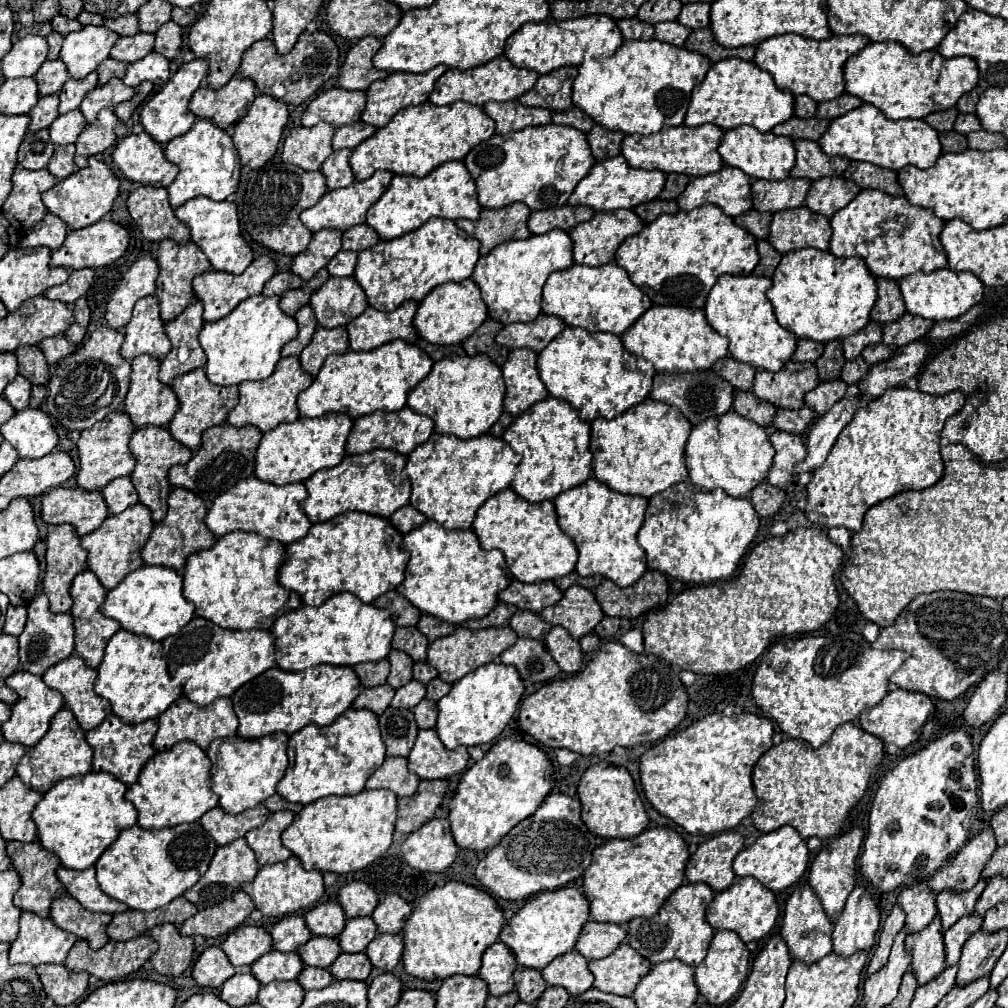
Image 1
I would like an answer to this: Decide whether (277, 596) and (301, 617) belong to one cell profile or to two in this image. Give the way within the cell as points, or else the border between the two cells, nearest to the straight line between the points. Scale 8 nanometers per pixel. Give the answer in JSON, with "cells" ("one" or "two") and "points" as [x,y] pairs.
{"cells":"two","points":[[269,630],[274,625],[274,622],[276,621],[276,618],[278,618],[278,616],[283,616],[286,612],[299,608],[303,603]]}

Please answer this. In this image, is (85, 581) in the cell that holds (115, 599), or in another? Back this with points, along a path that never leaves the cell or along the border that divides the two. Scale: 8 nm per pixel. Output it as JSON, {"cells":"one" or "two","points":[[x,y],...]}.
{"cells":"two","points":[[107,591],[106,599],[102,602],[99,611],[106,618],[111,618],[120,623],[121,629]]}

